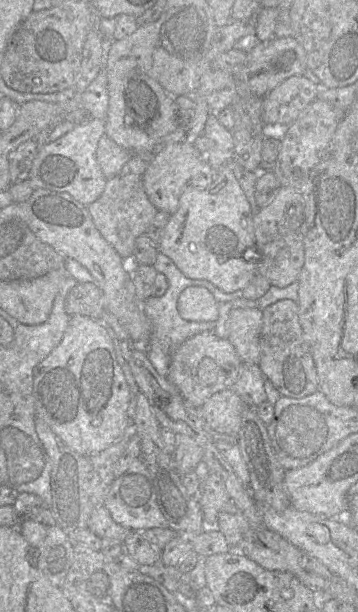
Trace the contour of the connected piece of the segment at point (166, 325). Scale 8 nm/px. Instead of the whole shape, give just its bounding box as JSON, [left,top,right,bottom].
[143,253,243,376]

